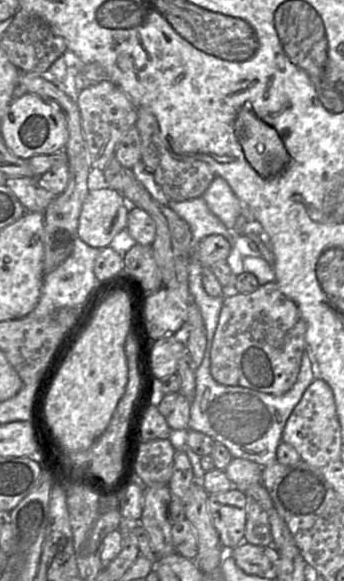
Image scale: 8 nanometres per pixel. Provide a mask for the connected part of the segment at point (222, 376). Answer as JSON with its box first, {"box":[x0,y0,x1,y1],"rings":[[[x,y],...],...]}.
{"box":[211,283,306,396],"rings":[[[277,283],[261,285],[252,293],[238,293],[224,298],[211,348],[211,374],[220,384],[240,386],[261,393],[281,396],[297,380],[306,348],[306,323],[296,304],[287,298]]]}

